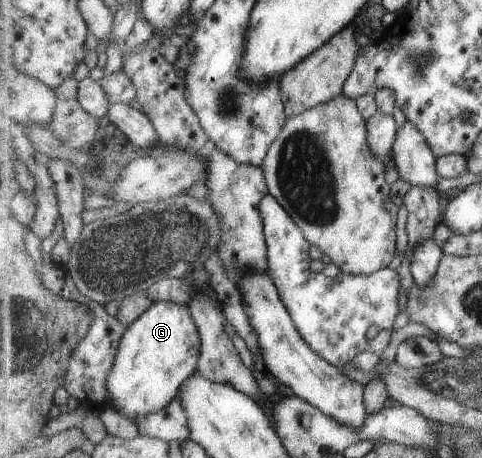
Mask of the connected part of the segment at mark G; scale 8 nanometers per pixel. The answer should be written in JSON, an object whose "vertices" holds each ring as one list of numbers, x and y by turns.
{"vertices":[[156,301,128,326,122,338,118,357,106,379,114,408,134,423,146,415,158,413,172,403,182,384,197,369,202,341,199,327,188,305,172,301]]}

